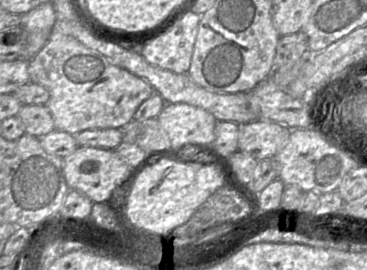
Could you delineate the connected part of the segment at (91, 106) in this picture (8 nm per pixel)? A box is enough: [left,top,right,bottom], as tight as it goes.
[28,34,155,135]

